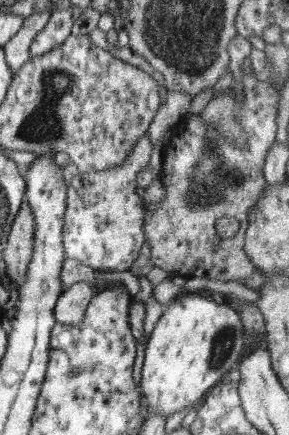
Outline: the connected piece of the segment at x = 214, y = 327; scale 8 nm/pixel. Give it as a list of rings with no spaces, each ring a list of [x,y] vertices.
[[[190,292],[179,295],[167,305],[146,344],[139,390],[144,392],[149,414],[161,413],[167,418],[184,408],[198,407],[209,389],[220,383],[223,374],[228,374],[238,365],[245,353],[245,344],[243,322],[232,303],[219,304]]]

